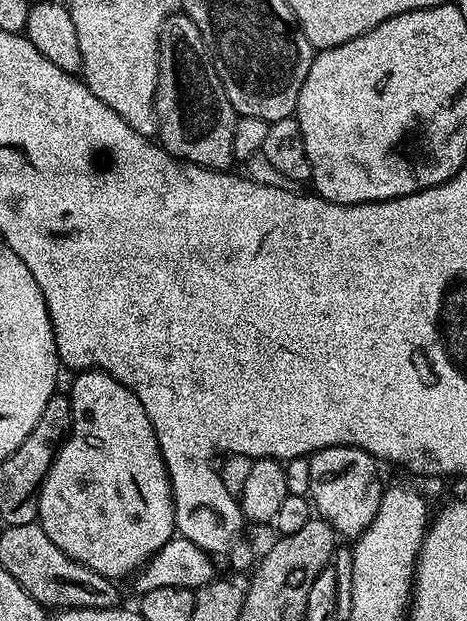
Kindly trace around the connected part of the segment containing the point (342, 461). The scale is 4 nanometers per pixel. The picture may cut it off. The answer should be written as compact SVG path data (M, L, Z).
M336 445L320 449L308 460L311 473L308 498L316 516L331 523L333 530L342 538L360 537L375 517L375 511L379 511L381 502L383 484L381 485L381 477L377 474L377 458L353 445Z

